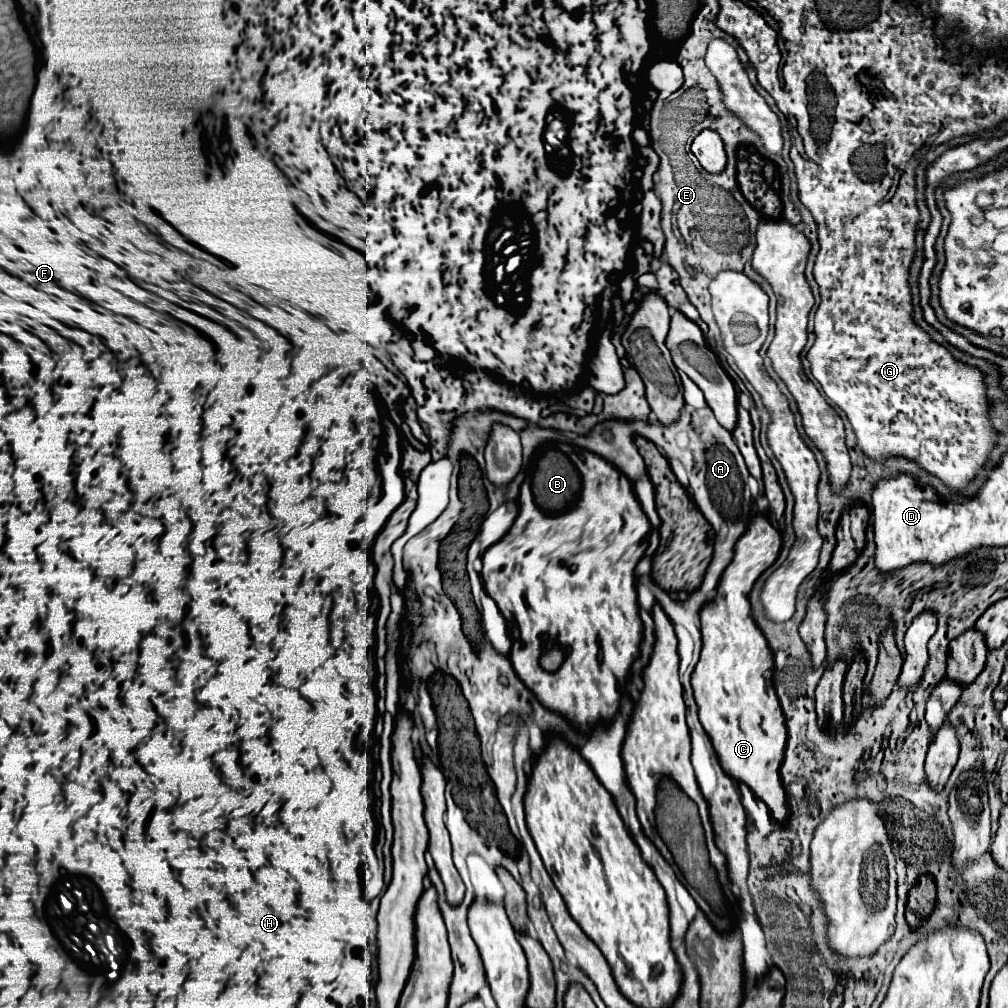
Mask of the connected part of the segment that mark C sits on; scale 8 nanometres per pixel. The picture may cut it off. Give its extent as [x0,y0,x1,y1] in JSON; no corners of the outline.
[691,515,789,825]

